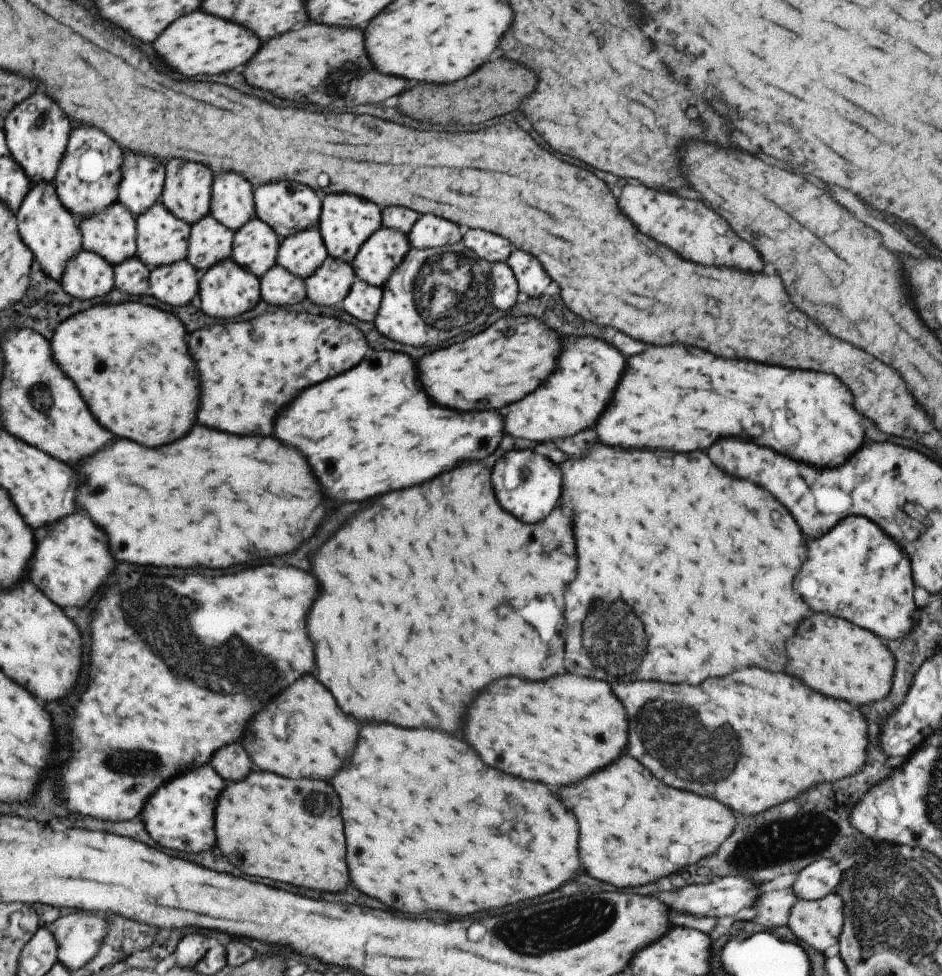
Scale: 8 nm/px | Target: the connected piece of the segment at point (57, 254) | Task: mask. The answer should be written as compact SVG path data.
M52 183L32 184L32 188L18 209L18 232L24 244L40 262L41 270L50 278L61 282L68 262L82 250L82 233L78 220L62 206Z

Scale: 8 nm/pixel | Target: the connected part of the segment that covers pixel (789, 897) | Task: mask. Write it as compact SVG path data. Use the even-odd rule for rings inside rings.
M792 887L761 893L753 905L758 908L754 922L766 928L788 925L791 906L797 900Z

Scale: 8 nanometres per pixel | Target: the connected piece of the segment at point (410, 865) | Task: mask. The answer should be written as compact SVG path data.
M364 724L360 730L360 740L356 746L356 754L352 756L350 764L330 780L338 796L342 798L342 816L344 816L344 828L346 828L346 846L348 846L348 870L352 876L352 882L356 888L360 888L364 894L378 898L384 902L388 908L404 912L404 914L424 914L426 912L426 900L428 900L428 910L446 910L446 914L452 916L470 916L480 910L492 910L492 908L502 908L508 904L532 900L538 896L544 896L548 892L554 892L562 884L576 880L582 864L578 856L578 822L572 816L570 810L560 802L556 794L552 794L544 784L538 782L528 782L520 778L512 778L500 770L494 770L486 766L476 750L462 738L446 734L446 732L436 732L436 730L406 730L398 728L392 724Z

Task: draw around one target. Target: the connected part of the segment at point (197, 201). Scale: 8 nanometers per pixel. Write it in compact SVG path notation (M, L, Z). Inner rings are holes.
M170 160L160 202L176 218L192 226L210 215L212 172L208 166Z

